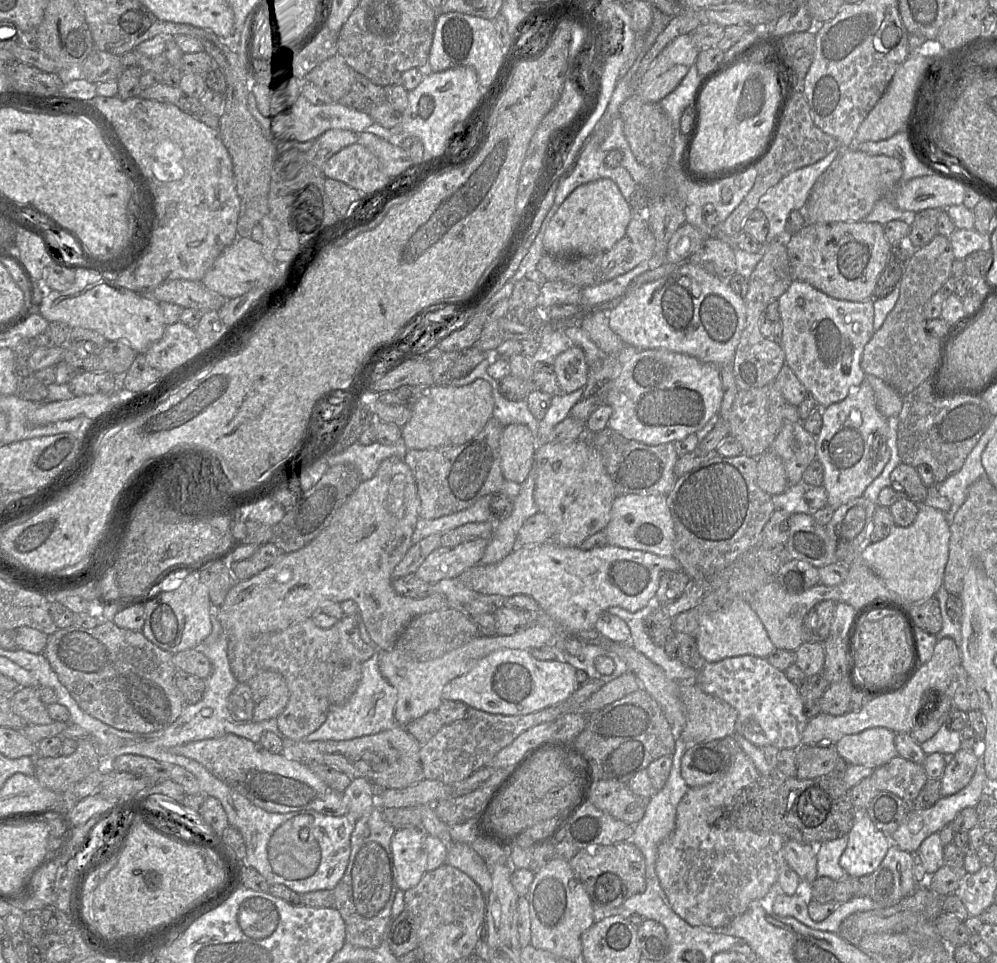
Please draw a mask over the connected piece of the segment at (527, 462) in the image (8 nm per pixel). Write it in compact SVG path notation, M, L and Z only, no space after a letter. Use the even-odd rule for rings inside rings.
M522 424L504 427L499 440L500 467L505 480L522 484L528 477L535 454L535 440Z

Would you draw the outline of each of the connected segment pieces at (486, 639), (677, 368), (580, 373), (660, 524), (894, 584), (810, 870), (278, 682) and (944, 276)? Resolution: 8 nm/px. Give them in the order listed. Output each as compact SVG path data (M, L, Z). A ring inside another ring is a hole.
M533 623L527 629L509 636L478 636L461 647L430 661L413 661L394 648L381 652L380 671L397 692L394 711L396 723L406 727L425 713L436 711L444 700L442 697L444 686L454 678L469 672L490 653L500 649L531 650L550 644L552 638L552 632L547 627Z
M584 311L581 315L579 327L605 354L618 356L620 370L604 401L612 409L607 425L610 429L627 439L655 446L683 440L686 436L702 429L712 417L718 416L723 398L719 366L666 349L638 350L632 346L625 346L622 340L611 330L606 311Z
M571 345L560 353L556 357L553 367L561 393L569 394L585 386L588 364L585 353L580 347Z
M637 494L616 496L610 520L603 531L609 545L650 552L658 556L673 555L674 523L667 505L667 496Z
M920 504L917 517L910 526L895 525L886 538L864 546L860 556L902 602L920 604L935 597L943 585L949 557L950 536L950 521L947 519L946 512Z
M786 841L783 846L785 862L800 877L808 883L814 883L817 876L818 848L796 841Z
M271 670L259 672L247 684L254 700L254 722L276 719L285 709L289 690L280 673Z
M937 234L927 245L911 250L899 281L899 298L883 325L865 345L861 368L866 375L882 379L901 395L907 395L934 372L939 356L939 339L926 331L924 306L951 275L955 257L949 238Z

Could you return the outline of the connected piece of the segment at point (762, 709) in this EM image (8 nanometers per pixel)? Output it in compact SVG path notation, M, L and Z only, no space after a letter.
M743 655L725 658L714 663L706 662L698 671L696 684L703 692L722 699L737 710L735 732L754 745L760 748L774 746L778 750L796 750L802 745L802 734L809 719L804 713L799 687L792 684L785 673L772 666L766 658Z

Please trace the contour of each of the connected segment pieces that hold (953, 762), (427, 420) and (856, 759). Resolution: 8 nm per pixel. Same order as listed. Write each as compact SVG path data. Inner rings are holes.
M961 748L954 755L947 757L945 771L940 779L941 795L944 797L956 794L965 788L972 780L981 761L979 757L979 751L968 750L965 748Z
M477 379L463 386L433 385L412 406L410 420L401 428L408 449L426 450L462 445L475 437L493 417L491 385Z
M869 728L858 734L842 737L835 747L839 757L850 765L876 769L898 755L895 735L896 733L887 728Z

